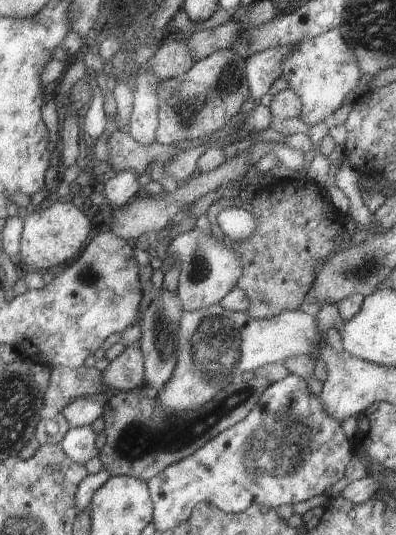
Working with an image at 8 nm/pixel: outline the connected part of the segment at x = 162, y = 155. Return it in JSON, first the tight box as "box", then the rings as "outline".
{"box":[106,130,181,176],"outline":[[[114,130],[106,140],[106,151],[108,153],[107,162],[120,171],[128,169],[137,176],[140,176],[146,170],[150,161],[159,161],[166,163],[167,159],[174,159],[181,147],[177,144],[158,145],[154,142],[148,147],[140,145],[134,141],[126,130]]]}

